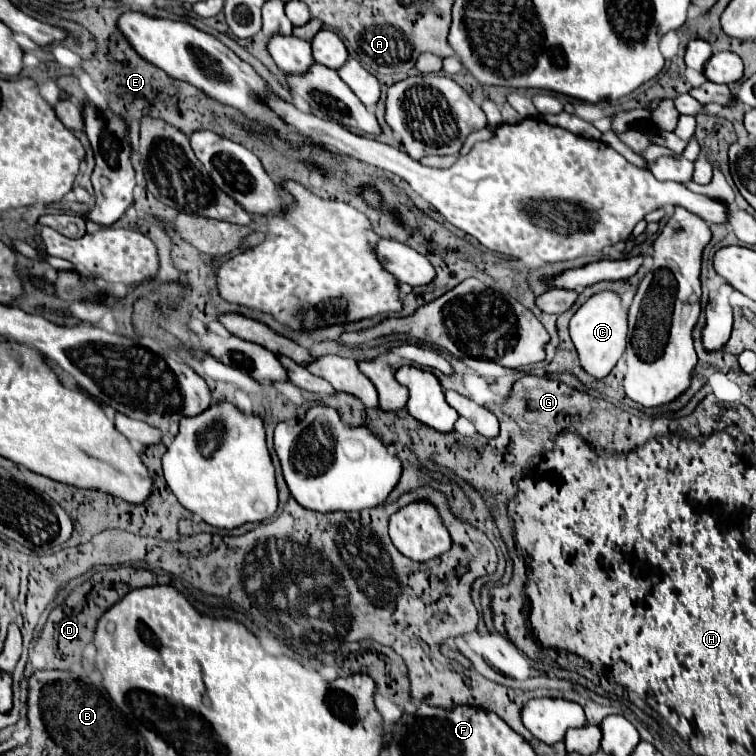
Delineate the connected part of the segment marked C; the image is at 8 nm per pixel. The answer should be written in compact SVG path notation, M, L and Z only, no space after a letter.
M601 291L597 295L593 295L589 301L585 301L577 309L577 313L571 317L569 331L571 331L571 339L575 343L575 349L579 353L579 361L583 365L583 369L597 379L609 375L625 351L627 313L629 311L623 307L623 301L615 291Z

